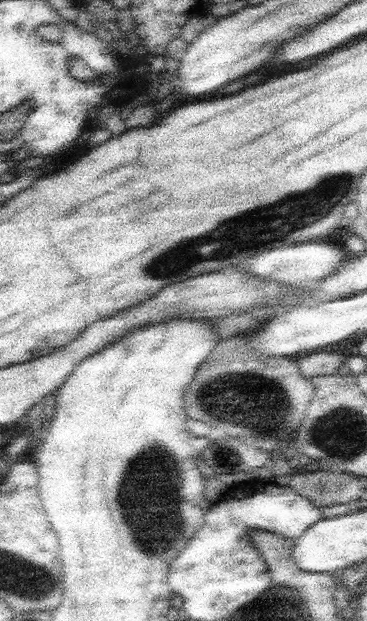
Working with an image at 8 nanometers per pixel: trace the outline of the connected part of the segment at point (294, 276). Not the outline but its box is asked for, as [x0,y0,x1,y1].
[239,242,349,288]

